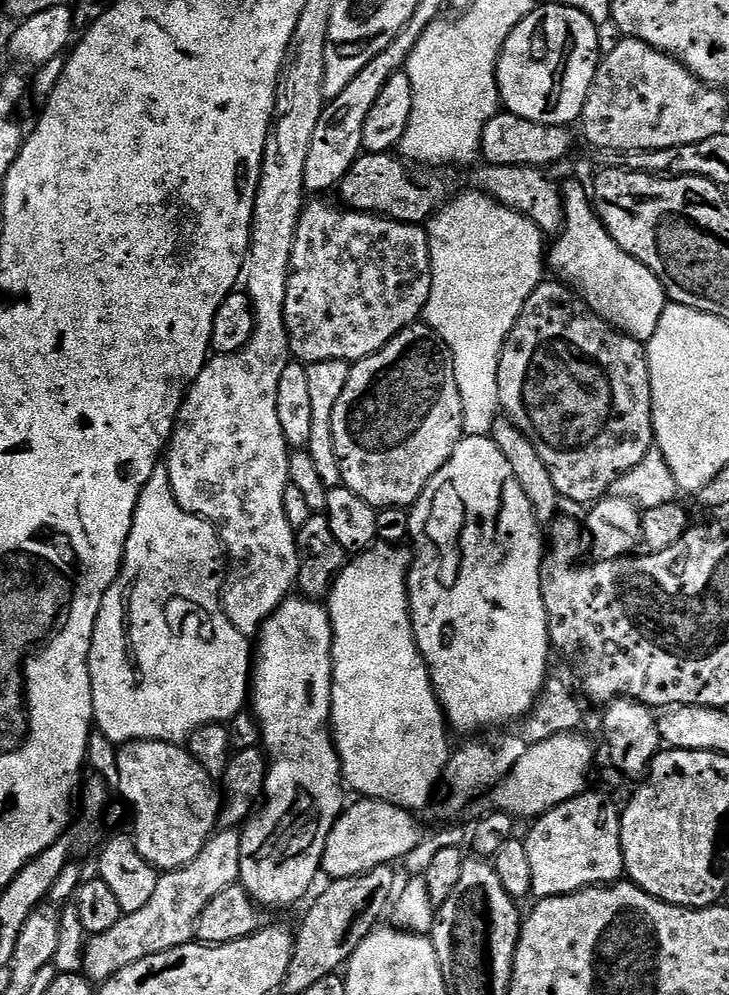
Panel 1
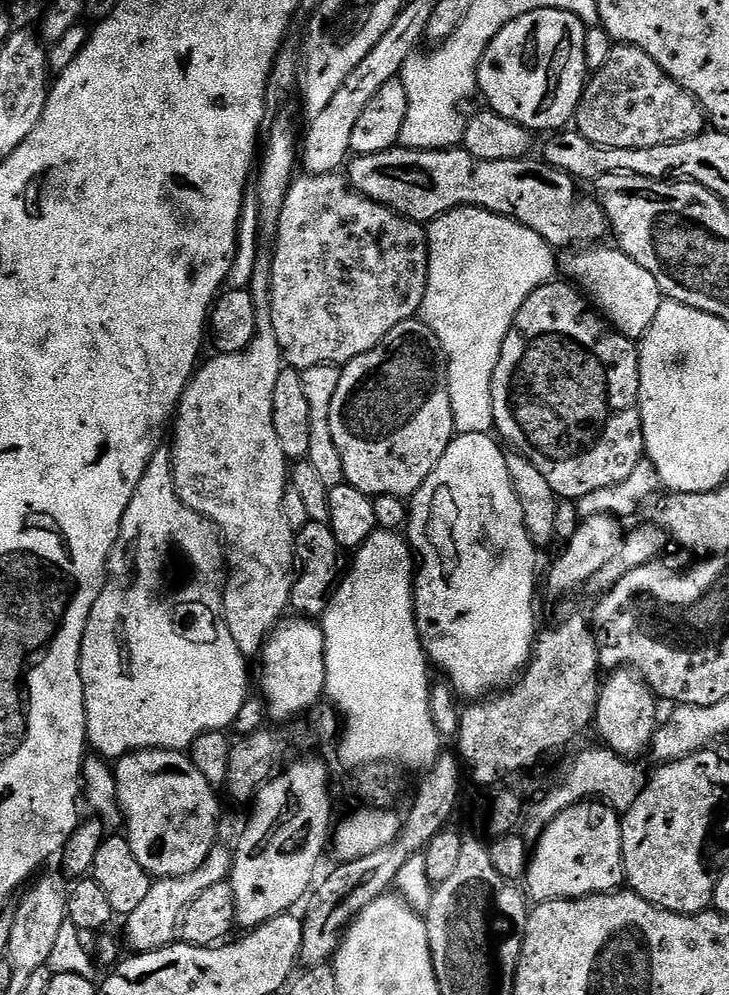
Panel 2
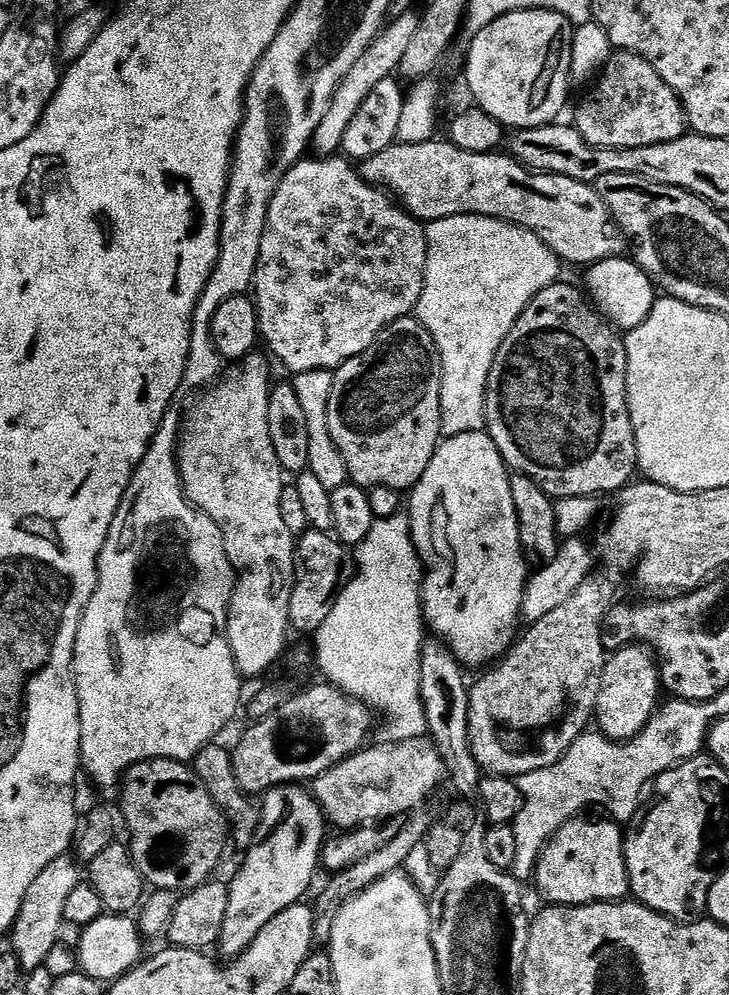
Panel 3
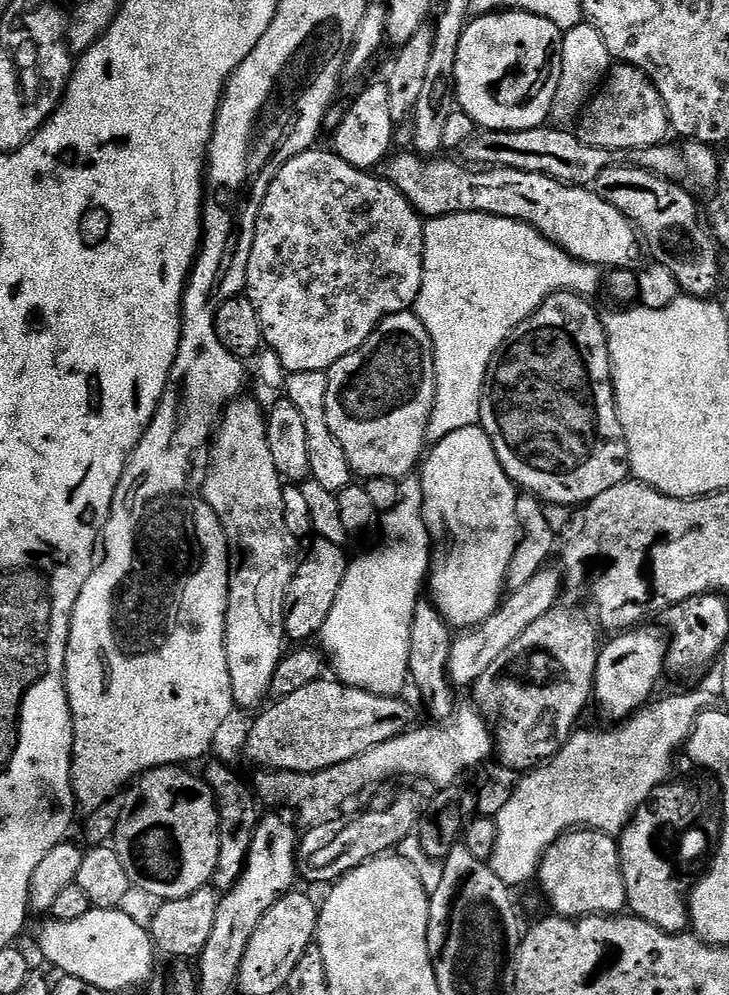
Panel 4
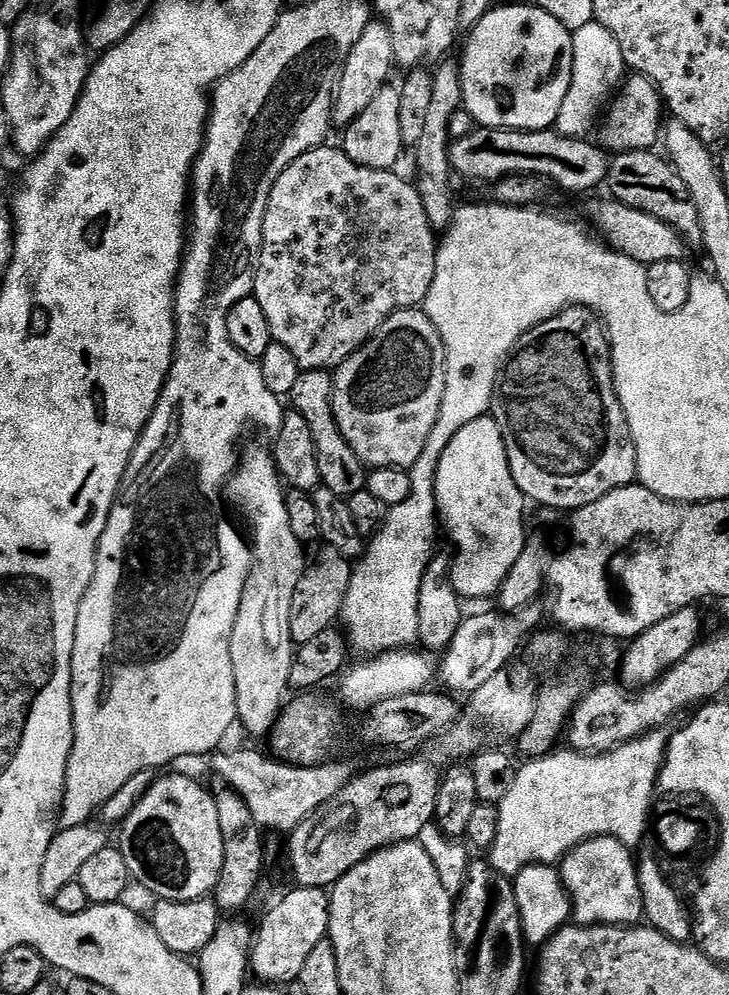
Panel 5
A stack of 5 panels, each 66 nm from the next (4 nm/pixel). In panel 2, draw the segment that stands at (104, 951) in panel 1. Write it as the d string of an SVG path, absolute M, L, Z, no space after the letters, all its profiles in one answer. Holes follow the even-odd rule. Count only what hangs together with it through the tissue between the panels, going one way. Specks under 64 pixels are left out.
M217 846L210 850L206 862L194 870L194 874L186 874L182 878L170 878L169 880L157 879L153 883L150 894L146 894L146 899L126 917L128 924L124 932L128 935L128 944L132 947L133 953L153 952L159 948L167 948L169 944L177 939L178 929L184 911L202 894L202 890L210 890L210 886L218 886L225 883L232 874L232 862L234 852L231 847L223 848Z

